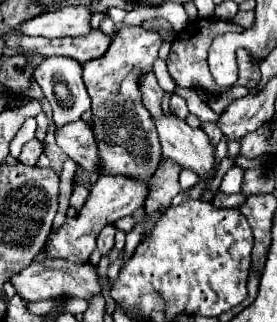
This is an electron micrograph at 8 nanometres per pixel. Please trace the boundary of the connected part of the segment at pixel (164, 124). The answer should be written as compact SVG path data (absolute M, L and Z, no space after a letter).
M161 116L153 120L163 146L163 156L173 158L185 168L193 168L201 178L213 168L215 146L209 144L207 134L201 128L191 128L185 120L175 116Z

